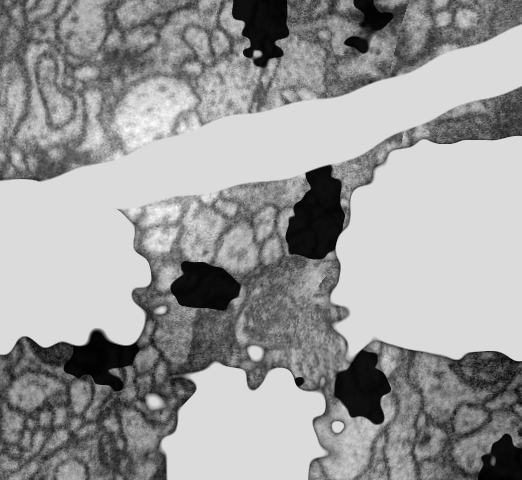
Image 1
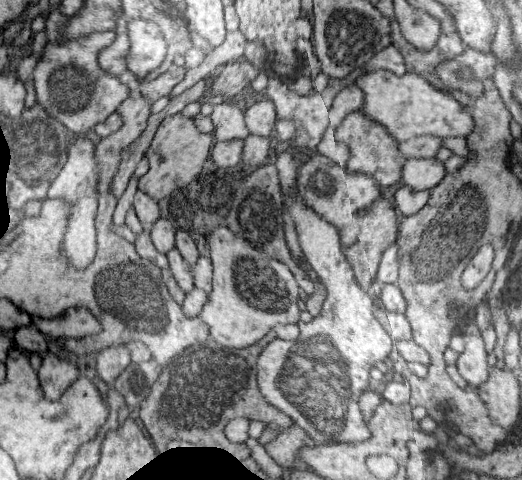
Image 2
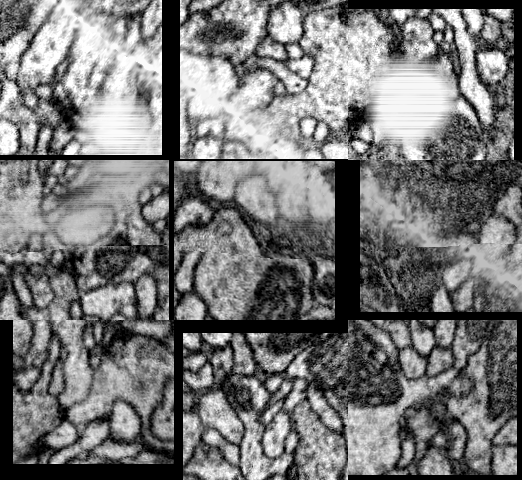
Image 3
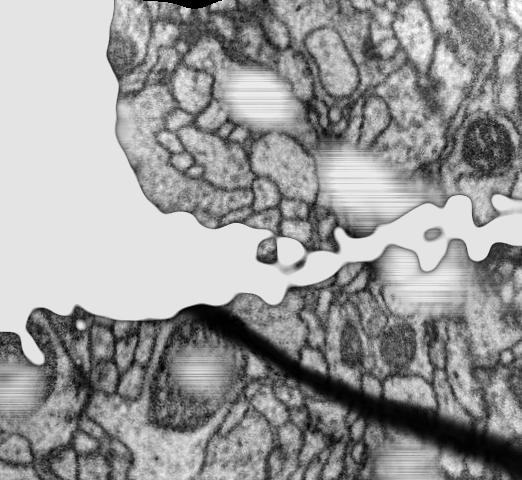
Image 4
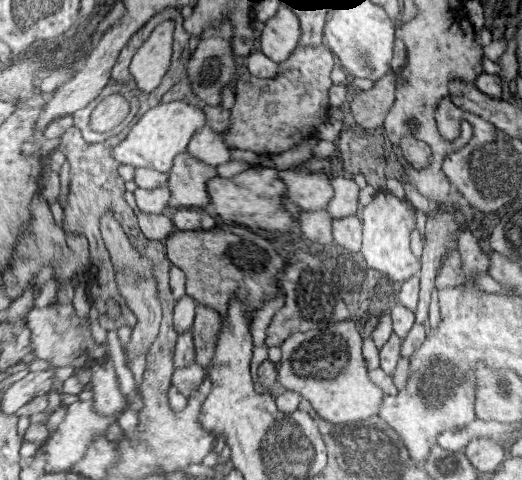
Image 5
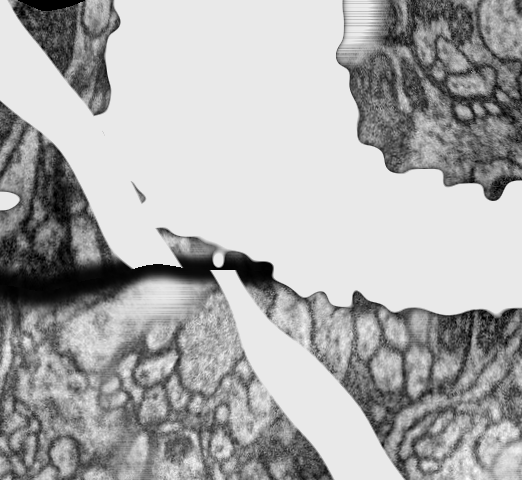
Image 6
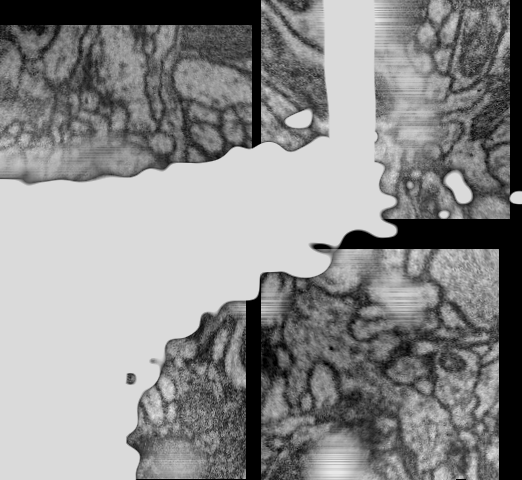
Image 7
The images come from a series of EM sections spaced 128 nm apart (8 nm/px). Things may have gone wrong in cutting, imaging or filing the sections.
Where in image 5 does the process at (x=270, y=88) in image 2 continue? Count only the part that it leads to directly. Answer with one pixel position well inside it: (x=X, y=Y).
(x=242, y=199)

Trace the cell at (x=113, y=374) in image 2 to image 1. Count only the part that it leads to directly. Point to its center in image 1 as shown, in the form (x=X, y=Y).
(x=469, y=419)

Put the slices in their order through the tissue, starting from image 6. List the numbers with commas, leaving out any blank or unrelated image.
6, 7, 3, 4, 1, 5, 2

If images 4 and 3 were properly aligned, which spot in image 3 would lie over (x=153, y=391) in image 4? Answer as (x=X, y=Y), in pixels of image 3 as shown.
(x=389, y=367)

